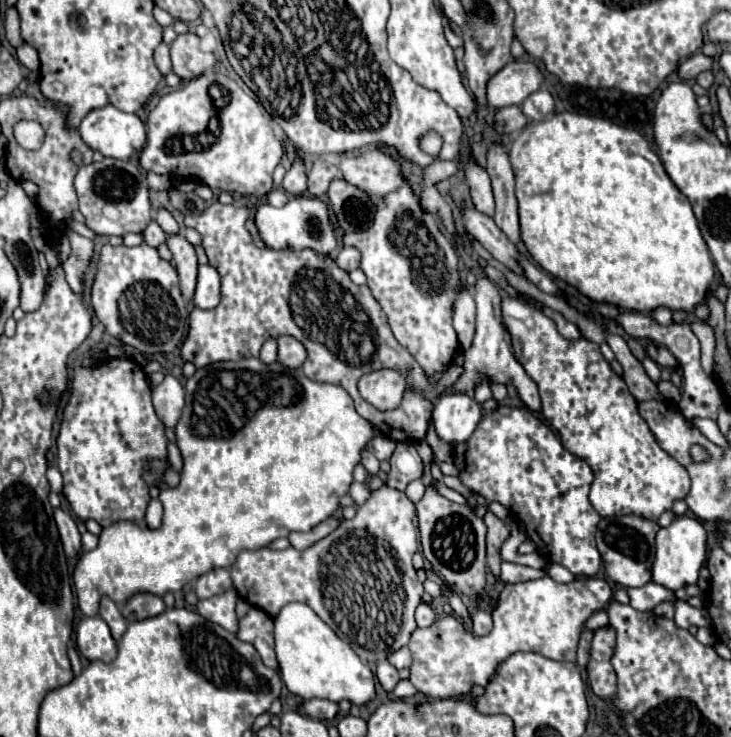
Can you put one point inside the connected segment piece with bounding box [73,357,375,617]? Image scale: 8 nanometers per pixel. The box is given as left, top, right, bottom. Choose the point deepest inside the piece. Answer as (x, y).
(284, 455)

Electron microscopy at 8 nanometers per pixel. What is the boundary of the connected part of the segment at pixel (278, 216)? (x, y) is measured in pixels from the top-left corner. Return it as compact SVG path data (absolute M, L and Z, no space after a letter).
M289 197L289 201L283 207L271 207L269 203L263 203L255 211L255 227L259 231L261 241L269 249L313 249L315 253L329 257L337 249L337 237L329 219L329 209L319 197Z

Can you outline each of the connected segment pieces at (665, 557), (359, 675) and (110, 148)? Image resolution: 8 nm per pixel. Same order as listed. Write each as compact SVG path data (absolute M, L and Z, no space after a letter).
M691 515L675 517L669 527L657 531L653 581L671 591L677 591L685 585L693 585L697 583L697 575L705 559L707 559L707 531L703 529L703 525Z
M289 603L275 617L275 651L283 683L303 699L317 697L333 703L347 699L353 705L365 705L375 697L373 671L305 603Z
M113 105L93 109L91 113L87 113L79 125L79 135L93 151L99 151L103 157L115 157L115 159L129 159L137 155L145 145L143 121L135 113L119 111Z

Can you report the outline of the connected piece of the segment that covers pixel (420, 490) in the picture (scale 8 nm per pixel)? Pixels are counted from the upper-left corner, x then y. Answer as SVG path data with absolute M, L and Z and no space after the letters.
M421 479L411 481L411 483L407 485L407 489L405 489L405 495L407 495L413 503L417 503L417 501L423 497L423 493L425 493L425 483L423 483Z

